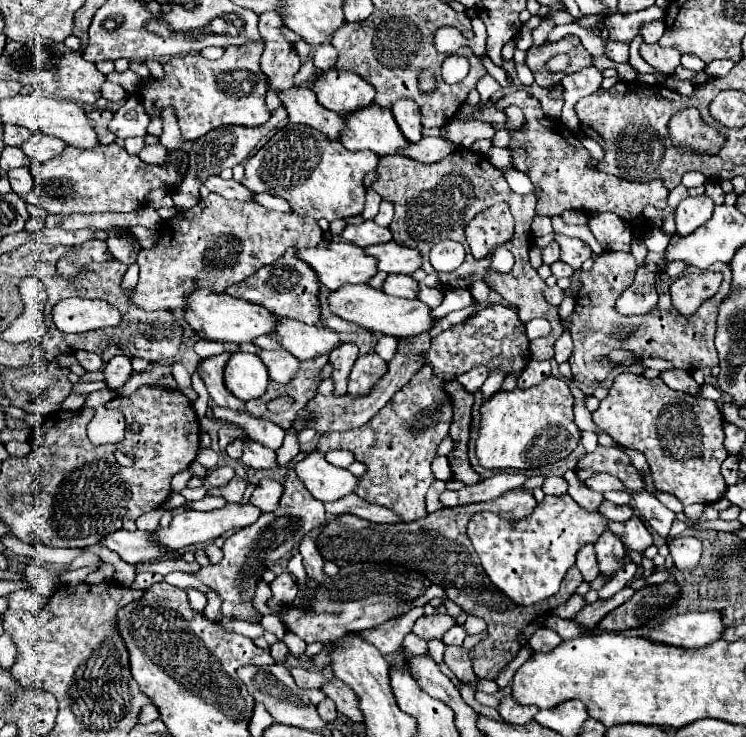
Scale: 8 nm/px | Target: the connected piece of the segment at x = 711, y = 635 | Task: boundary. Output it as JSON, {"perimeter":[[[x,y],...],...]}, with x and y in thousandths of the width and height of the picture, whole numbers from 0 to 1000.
{"perimeter":[[[964,828],[953,830],[924,830],[916,836],[894,839],[878,849],[867,866],[913,879],[945,879],[969,866],[972,847]]]}

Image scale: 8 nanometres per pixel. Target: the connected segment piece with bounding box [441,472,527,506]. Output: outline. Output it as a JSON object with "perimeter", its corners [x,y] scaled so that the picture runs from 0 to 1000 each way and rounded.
{"perimeter":[[[672,640],[653,651],[645,651],[637,659],[621,659],[615,668],[599,665],[597,673],[591,673],[591,684],[594,687],[623,687],[623,684],[666,678],[677,668],[701,662],[704,651],[706,651],[706,646],[698,640]]]}

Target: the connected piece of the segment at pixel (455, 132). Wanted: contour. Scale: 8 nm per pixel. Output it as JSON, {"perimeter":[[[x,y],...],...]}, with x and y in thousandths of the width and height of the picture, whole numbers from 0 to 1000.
{"perimeter":[[[602,163],[594,171],[594,185],[602,187],[613,201],[629,201],[637,190],[645,187],[661,187],[664,174],[658,166],[645,166],[645,163]]]}

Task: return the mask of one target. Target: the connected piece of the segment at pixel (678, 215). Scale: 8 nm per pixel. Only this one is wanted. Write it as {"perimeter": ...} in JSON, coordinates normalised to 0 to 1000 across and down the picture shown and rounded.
{"perimeter":[[[948,266],[937,269],[918,269],[908,282],[905,282],[905,304],[908,304],[908,318],[921,320],[924,315],[932,315],[945,299],[950,299],[956,288],[956,271]]]}

